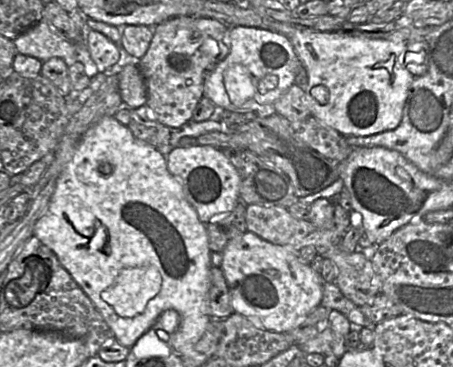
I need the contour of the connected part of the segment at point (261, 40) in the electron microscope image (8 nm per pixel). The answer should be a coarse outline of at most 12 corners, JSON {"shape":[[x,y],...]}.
{"shape":[[229,26],[203,95],[246,112],[273,104],[301,64],[283,34]]}

